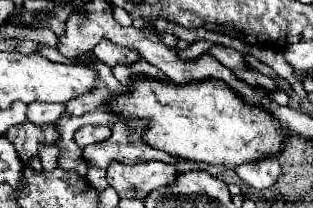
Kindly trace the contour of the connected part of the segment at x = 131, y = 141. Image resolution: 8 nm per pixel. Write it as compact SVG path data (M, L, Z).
M135 119L117 121L111 129L113 129L113 135L107 141L101 141L83 149L85 161L101 169L105 169L111 161L121 161L129 165L139 163L139 161L149 161L149 159L165 161L165 163L177 161L169 153L153 149L143 141L145 123L141 121L135 121Z

